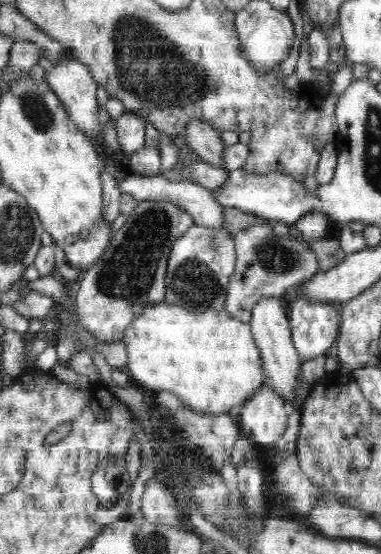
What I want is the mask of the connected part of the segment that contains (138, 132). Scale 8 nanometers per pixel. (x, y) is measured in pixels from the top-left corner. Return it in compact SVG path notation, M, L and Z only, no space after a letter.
M124 112L115 120L119 147L126 157L139 152L145 144L145 119Z

